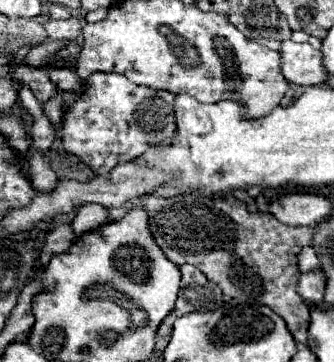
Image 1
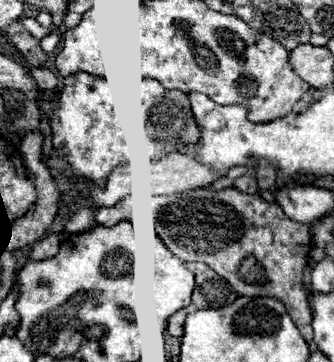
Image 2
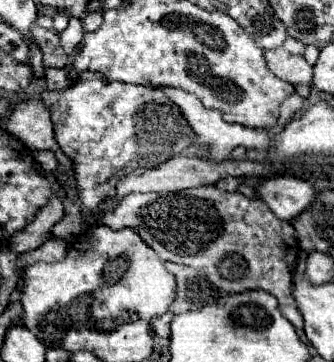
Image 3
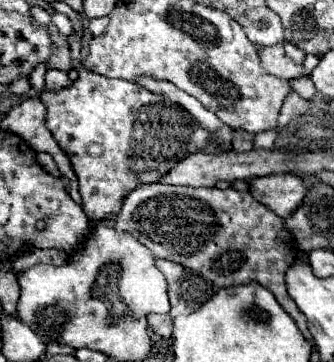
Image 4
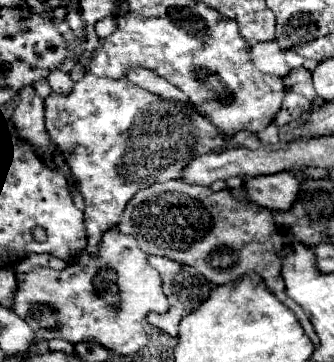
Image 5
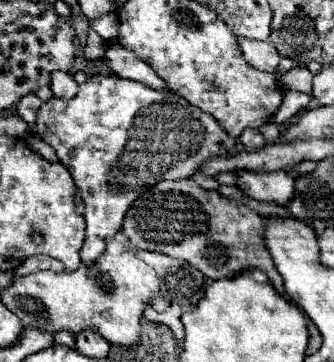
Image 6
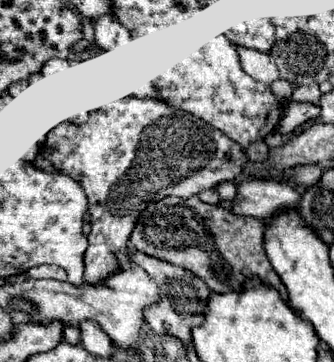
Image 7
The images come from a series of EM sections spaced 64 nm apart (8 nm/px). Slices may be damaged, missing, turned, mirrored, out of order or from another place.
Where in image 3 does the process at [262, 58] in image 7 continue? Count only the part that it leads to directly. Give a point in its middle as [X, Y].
[290, 68]

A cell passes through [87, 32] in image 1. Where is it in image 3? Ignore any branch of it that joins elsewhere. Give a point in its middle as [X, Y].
[153, 40]

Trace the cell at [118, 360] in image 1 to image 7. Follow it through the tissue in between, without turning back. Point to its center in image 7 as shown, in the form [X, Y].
[115, 306]

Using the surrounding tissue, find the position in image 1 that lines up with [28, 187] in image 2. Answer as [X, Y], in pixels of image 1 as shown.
[34, 187]

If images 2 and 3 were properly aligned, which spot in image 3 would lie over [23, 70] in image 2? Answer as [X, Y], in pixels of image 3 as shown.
[37, 70]

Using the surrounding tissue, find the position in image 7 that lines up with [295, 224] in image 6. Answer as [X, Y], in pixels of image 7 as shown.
[303, 242]

